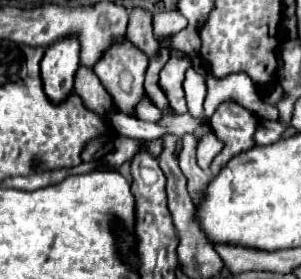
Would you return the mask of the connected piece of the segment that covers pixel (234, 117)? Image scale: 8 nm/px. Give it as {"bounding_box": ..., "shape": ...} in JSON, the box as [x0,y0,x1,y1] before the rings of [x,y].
{"bounding_box":[210,102,256,174],"shape":[[[224,102],[218,106],[214,116],[210,118],[210,126],[214,134],[226,144],[224,150],[214,158],[212,162],[212,174],[220,170],[232,156],[248,150],[254,146],[254,130],[256,130],[256,116],[254,112],[234,104],[234,102]]]}

